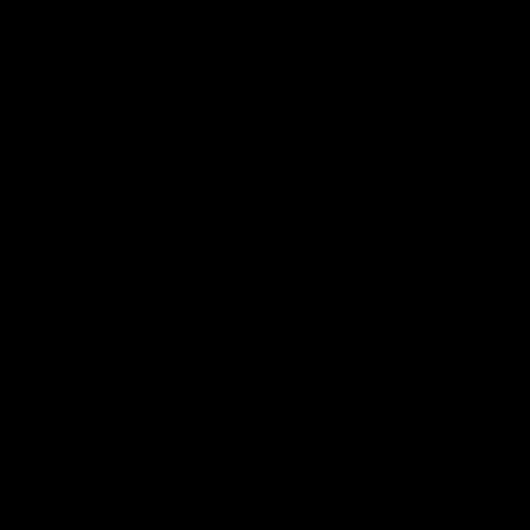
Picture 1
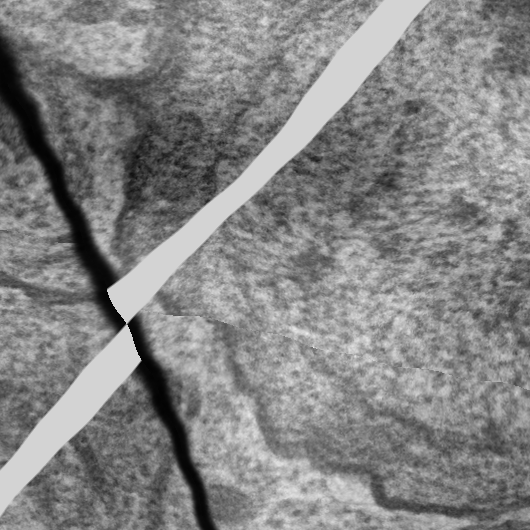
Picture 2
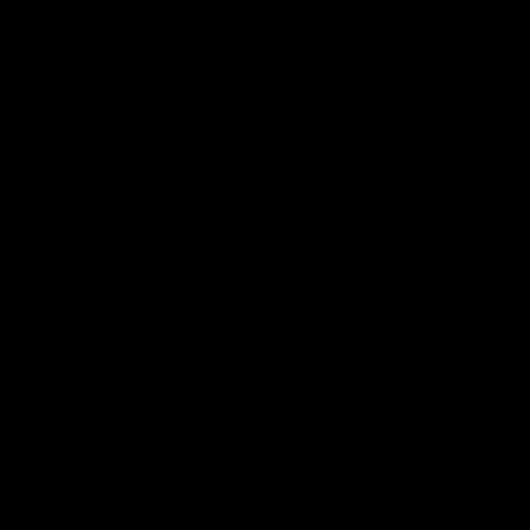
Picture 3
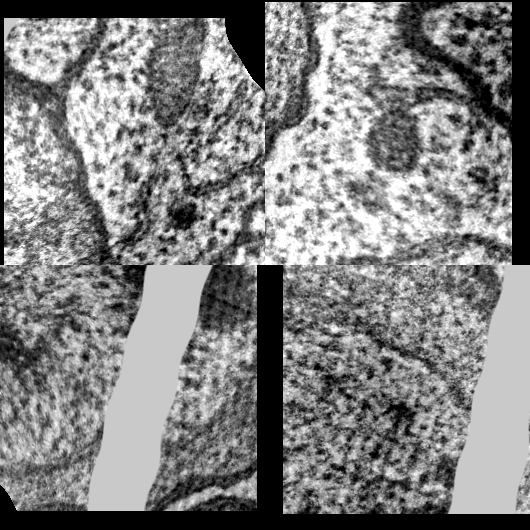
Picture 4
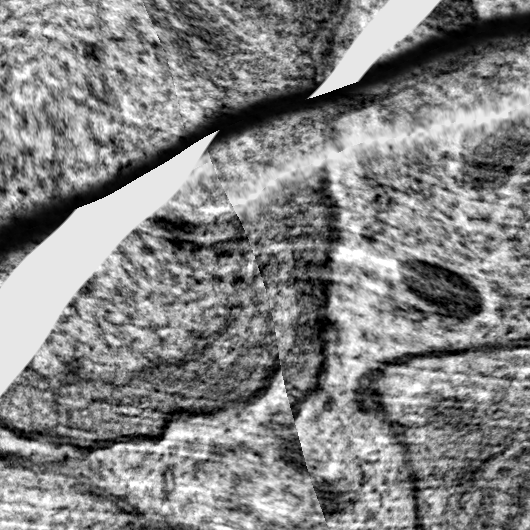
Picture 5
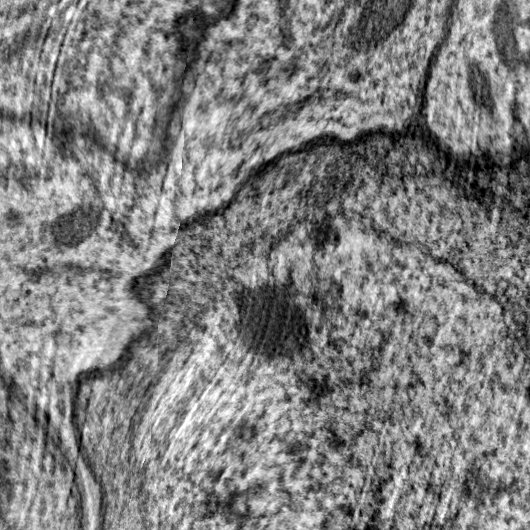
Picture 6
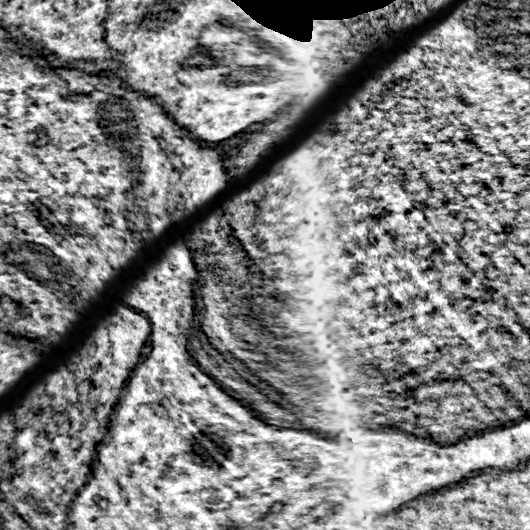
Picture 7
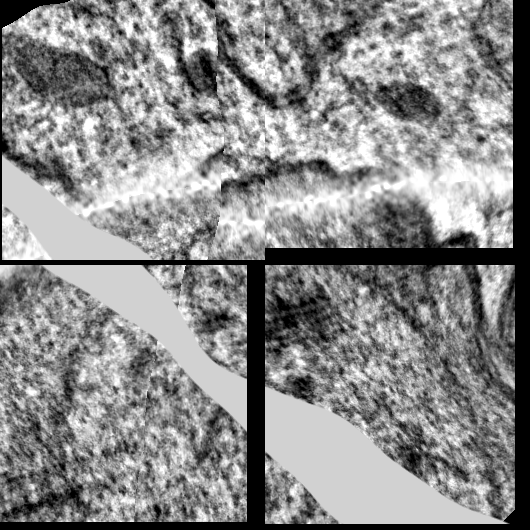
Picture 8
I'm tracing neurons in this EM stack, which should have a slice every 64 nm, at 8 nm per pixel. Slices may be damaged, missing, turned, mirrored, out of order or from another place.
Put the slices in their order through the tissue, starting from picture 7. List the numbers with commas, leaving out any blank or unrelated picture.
7, 5, 2, 8, 4, 6

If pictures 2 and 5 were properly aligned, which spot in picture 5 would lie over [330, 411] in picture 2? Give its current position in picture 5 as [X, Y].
[215, 364]

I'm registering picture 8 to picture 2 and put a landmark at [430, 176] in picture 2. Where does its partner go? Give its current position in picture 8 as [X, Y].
[213, 488]

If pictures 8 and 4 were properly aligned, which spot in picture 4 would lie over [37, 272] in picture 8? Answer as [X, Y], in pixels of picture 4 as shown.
[19, 112]

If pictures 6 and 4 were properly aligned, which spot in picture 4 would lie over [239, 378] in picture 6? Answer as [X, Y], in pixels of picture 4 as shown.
[120, 314]

